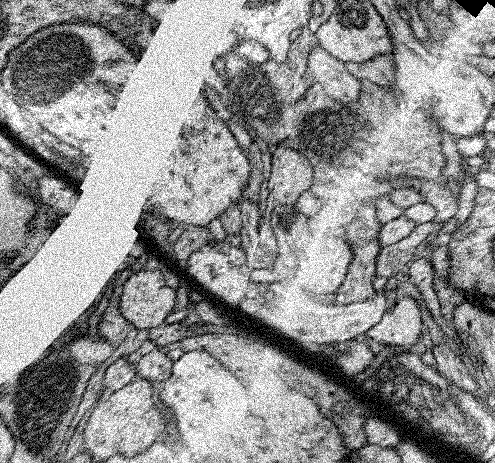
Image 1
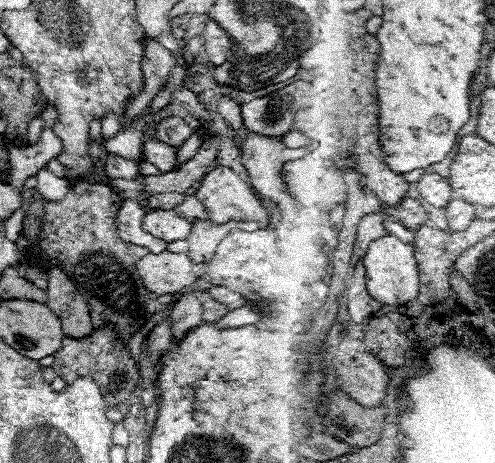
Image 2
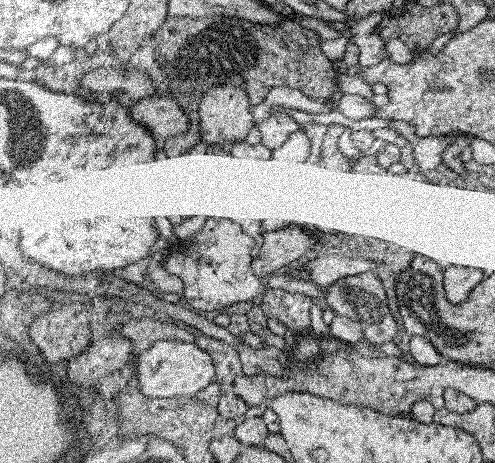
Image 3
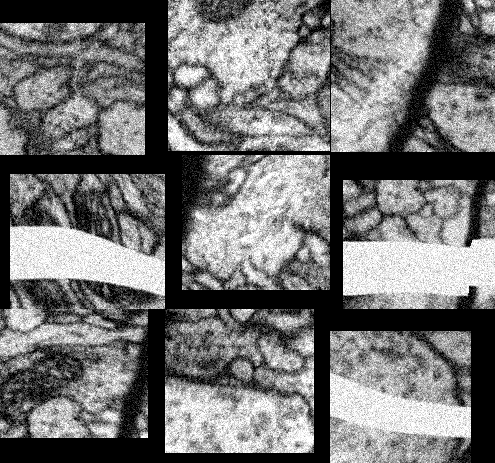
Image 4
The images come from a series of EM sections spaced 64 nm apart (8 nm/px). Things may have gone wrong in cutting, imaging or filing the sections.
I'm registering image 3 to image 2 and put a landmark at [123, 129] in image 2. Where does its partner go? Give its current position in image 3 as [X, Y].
[389, 110]

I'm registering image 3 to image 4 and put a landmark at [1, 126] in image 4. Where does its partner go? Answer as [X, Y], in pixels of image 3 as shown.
[27, 393]

